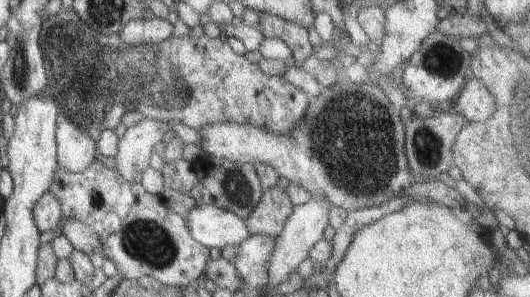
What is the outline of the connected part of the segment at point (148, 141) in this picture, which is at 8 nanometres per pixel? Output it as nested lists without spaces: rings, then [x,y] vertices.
[[[140,119],[135,125],[126,128],[123,137],[118,139],[117,154],[113,157],[115,159],[114,168],[118,171],[118,174],[128,182],[139,182],[142,171],[149,167],[149,154],[153,151],[153,146],[162,141],[161,137],[167,131],[172,131],[173,135],[184,144],[200,143],[200,133],[196,129],[184,126],[182,123],[171,120]]]

